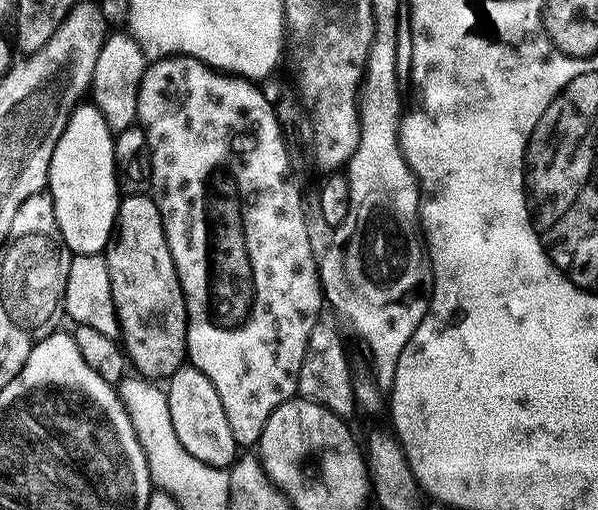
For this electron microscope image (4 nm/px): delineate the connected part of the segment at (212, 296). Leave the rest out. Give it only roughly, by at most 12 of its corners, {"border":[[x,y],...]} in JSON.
{"border":[[168,50],[131,129],[237,451],[321,321],[267,89]]}

